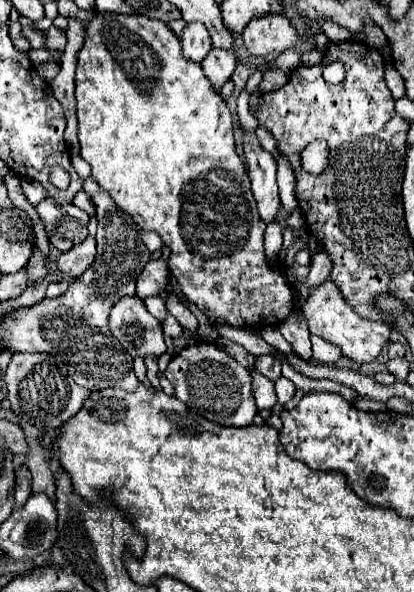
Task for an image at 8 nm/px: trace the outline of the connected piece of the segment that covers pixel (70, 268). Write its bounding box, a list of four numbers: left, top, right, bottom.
[58,237,96,279]

